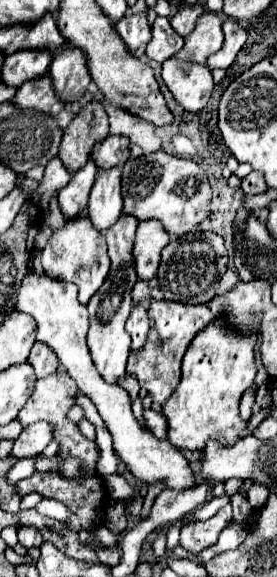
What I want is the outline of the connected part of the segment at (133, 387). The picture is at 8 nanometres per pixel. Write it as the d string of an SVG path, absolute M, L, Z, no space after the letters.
M128 374L126 378L122 378L122 380L120 380L120 386L128 390L128 394L130 394L130 398L132 398L132 400L136 400L136 398L138 398L140 384L138 384L138 380L136 380L134 376L130 376L130 374Z

